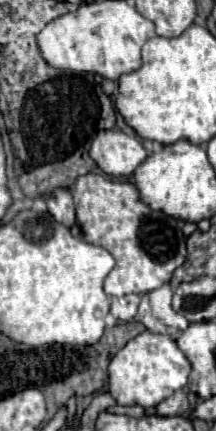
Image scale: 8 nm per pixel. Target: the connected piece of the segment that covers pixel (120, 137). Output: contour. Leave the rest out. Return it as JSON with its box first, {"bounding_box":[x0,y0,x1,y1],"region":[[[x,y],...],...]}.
{"bounding_box":[90,130,146,176],"region":[[[100,130],[90,146],[90,158],[110,176],[130,176],[146,156],[142,142],[122,130]]]}

